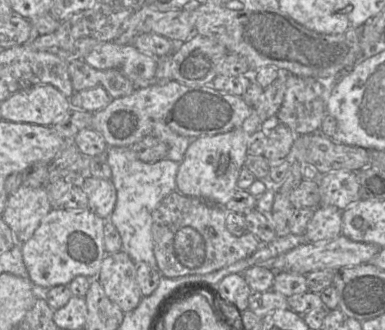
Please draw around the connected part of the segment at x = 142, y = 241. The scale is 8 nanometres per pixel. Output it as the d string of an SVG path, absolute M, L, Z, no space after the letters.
M108 146L104 155L111 167L111 182L117 192L115 208L107 221L111 222L120 234L122 252L126 253L134 263L144 263L156 268L152 240L152 214L162 199L176 191L179 163L168 158L146 163L141 161L130 147Z

